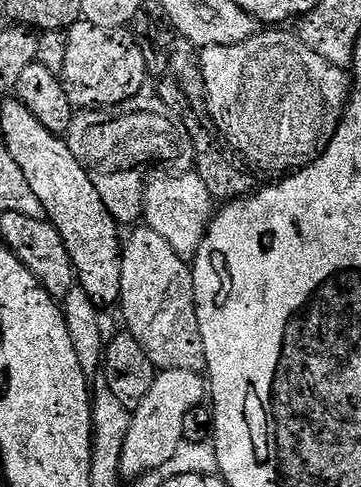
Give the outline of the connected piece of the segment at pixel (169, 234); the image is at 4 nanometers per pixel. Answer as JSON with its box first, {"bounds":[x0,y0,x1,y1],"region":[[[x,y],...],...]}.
{"bounds":[144,171,216,261],"region":[[[190,171],[182,175],[164,175],[154,180],[151,178],[145,186],[144,209],[145,224],[164,237],[178,255],[190,261],[197,255],[210,229],[216,213],[216,201],[198,173]]]}

